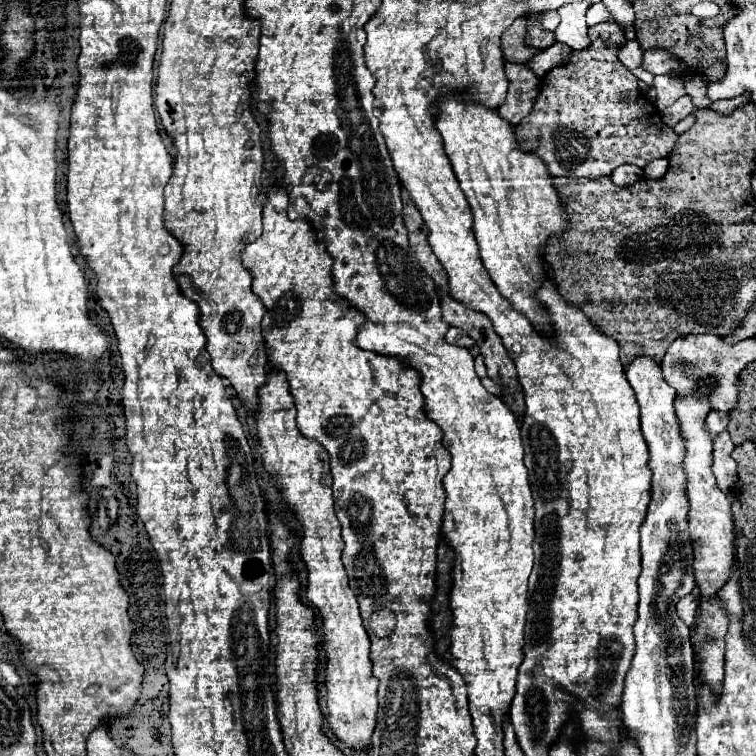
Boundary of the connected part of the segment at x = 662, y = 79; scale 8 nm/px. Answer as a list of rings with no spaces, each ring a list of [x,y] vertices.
[[[657,75],[654,78],[653,87],[658,93],[656,97],[656,107],[664,109],[672,103],[676,103],[686,91],[684,91],[684,81],[672,75]]]

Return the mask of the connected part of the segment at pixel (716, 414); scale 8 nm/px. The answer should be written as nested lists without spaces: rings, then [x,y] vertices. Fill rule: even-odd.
[[[712,410],[705,420],[706,430],[709,432],[712,438],[726,430],[729,423],[729,416],[720,411]]]

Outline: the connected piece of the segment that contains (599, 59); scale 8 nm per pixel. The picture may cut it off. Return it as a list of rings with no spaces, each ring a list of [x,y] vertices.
[[[610,19],[590,27],[588,37],[590,45],[586,49],[572,51],[568,63],[554,67],[540,79],[540,93],[532,111],[518,123],[518,129],[514,129],[522,149],[538,153],[554,177],[602,177],[610,175],[618,165],[624,163],[646,167],[646,161],[668,157],[678,135],[662,121],[660,111],[652,107],[648,97],[640,91],[638,77],[634,77],[630,69],[620,63],[618,49],[622,49],[622,43],[626,43],[624,31],[618,29],[618,23]]]

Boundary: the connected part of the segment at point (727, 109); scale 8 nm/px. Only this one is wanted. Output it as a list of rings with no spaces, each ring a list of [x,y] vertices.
[[[738,95],[738,97],[732,97],[732,99],[714,101],[708,109],[714,111],[714,113],[718,113],[718,115],[730,115],[730,113],[734,113],[744,103],[746,103],[746,95]]]

